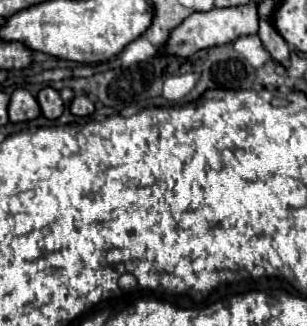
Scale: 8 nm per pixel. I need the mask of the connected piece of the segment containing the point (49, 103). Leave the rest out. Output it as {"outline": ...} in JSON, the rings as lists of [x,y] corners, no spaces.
{"outline":[[[46,86],[46,88],[42,88],[38,92],[38,104],[42,108],[42,114],[46,118],[50,118],[50,120],[60,118],[60,114],[64,112],[64,102],[62,102],[58,90],[54,90],[50,86]]]}

